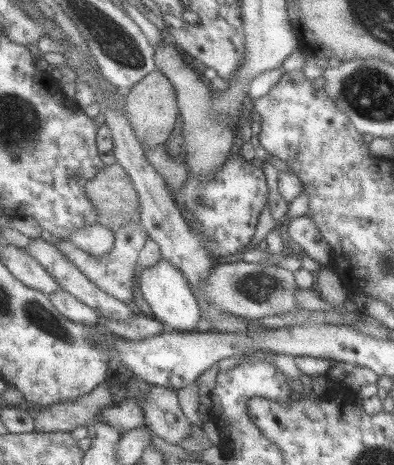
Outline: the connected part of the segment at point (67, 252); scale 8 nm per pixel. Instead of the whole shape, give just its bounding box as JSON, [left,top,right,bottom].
[54,221,148,305]

